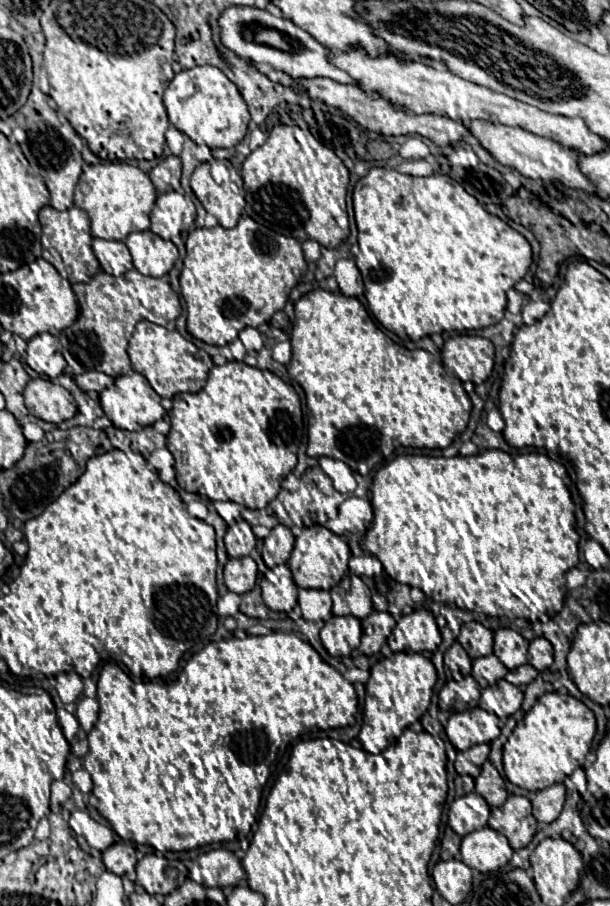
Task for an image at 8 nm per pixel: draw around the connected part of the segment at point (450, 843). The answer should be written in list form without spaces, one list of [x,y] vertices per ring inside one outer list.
[[[446,828],[444,838],[442,838],[442,860],[460,858],[460,842],[462,842],[462,838],[456,832],[452,832],[450,828]]]

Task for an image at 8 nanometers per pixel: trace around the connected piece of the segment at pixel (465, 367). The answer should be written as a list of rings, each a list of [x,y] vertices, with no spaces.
[[[452,336],[442,348],[442,364],[462,382],[482,384],[494,368],[494,346],[480,336]]]

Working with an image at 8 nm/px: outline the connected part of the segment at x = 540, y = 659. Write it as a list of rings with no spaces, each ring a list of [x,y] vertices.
[[[534,638],[528,650],[528,664],[532,664],[538,672],[552,666],[552,644],[546,638]]]

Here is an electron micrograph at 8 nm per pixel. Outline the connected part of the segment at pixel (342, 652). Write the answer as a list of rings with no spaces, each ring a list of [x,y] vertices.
[[[332,616],[320,630],[320,640],[330,656],[350,656],[358,648],[362,626],[356,616]]]

